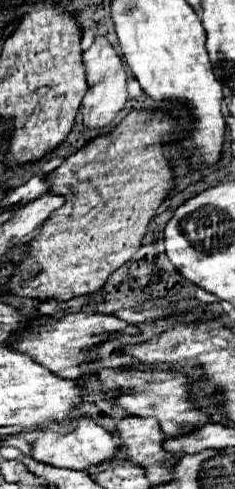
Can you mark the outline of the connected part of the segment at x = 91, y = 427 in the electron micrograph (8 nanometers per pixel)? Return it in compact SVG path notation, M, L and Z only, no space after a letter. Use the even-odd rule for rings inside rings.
M79 417L75 419L75 427L69 433L57 433L49 427L41 427L35 431L37 439L31 447L31 457L41 463L49 463L55 467L67 467L67 469L79 469L85 471L93 465L99 465L103 461L109 461L119 447L117 439L103 427L99 427L91 417Z

